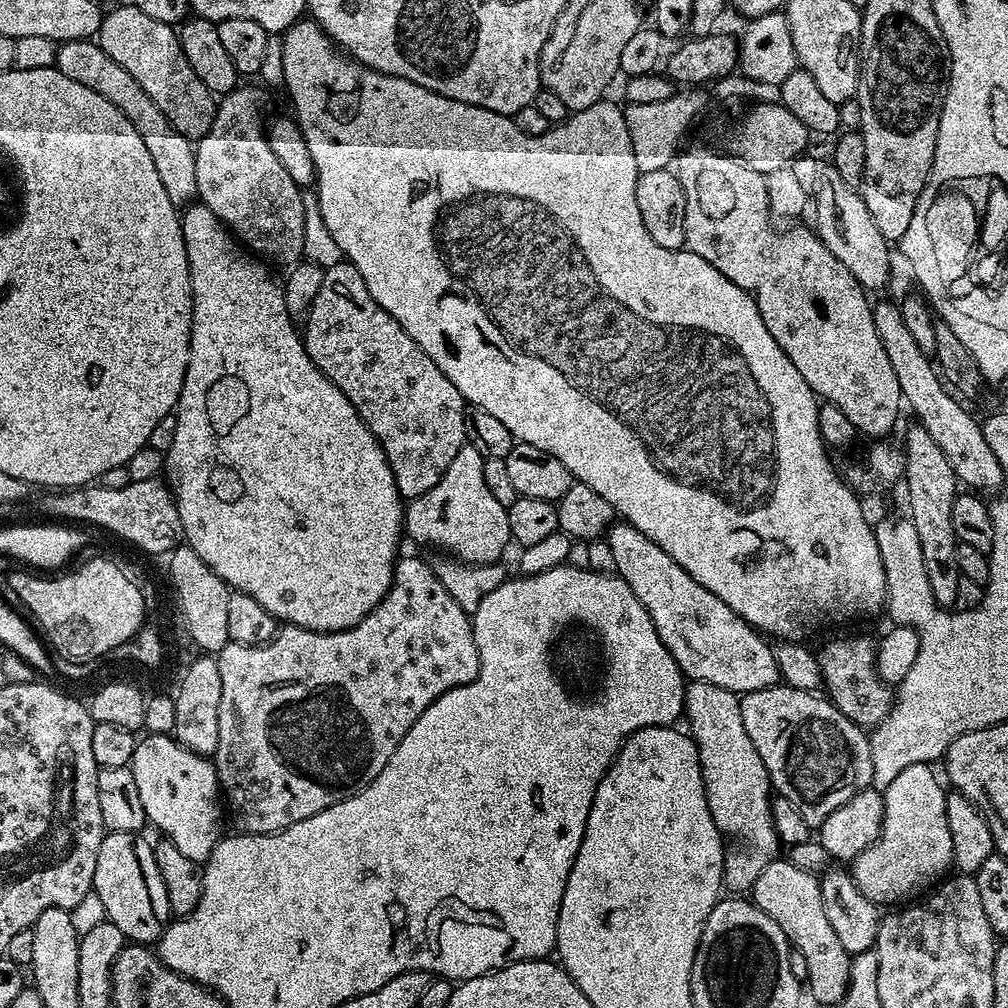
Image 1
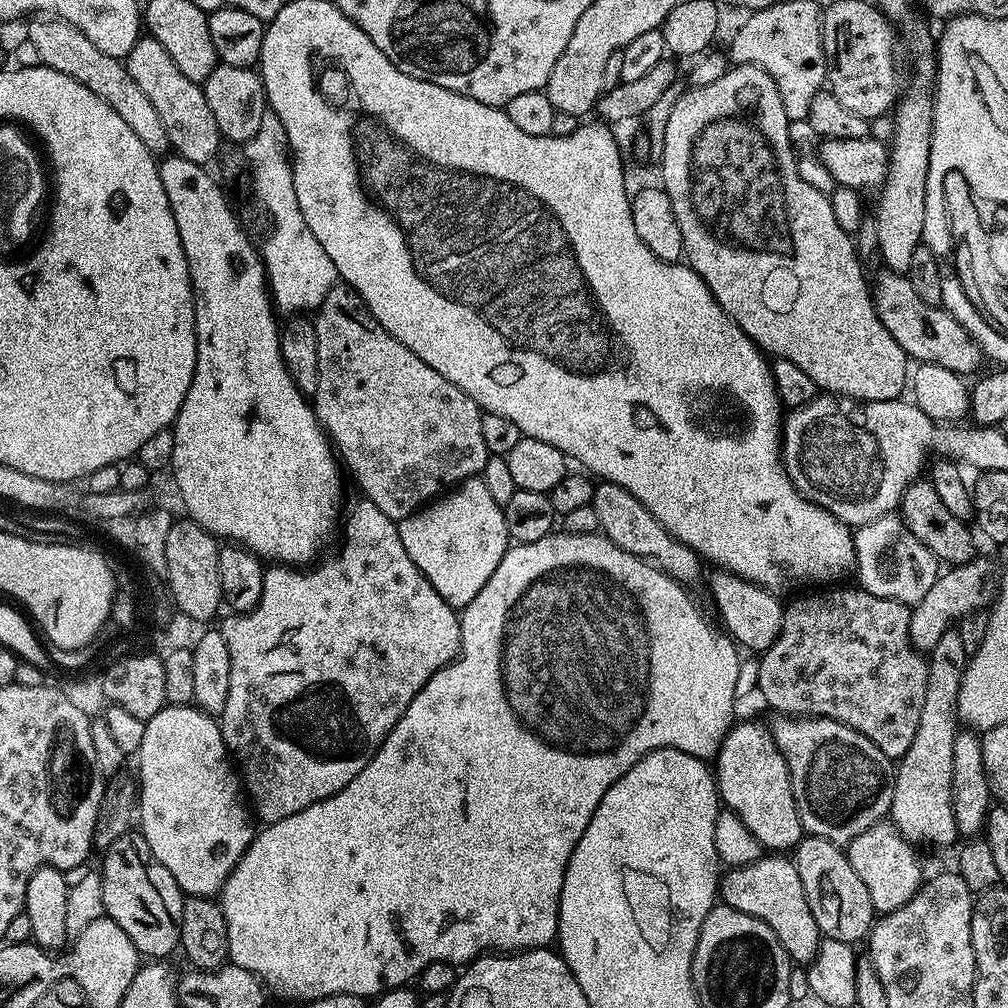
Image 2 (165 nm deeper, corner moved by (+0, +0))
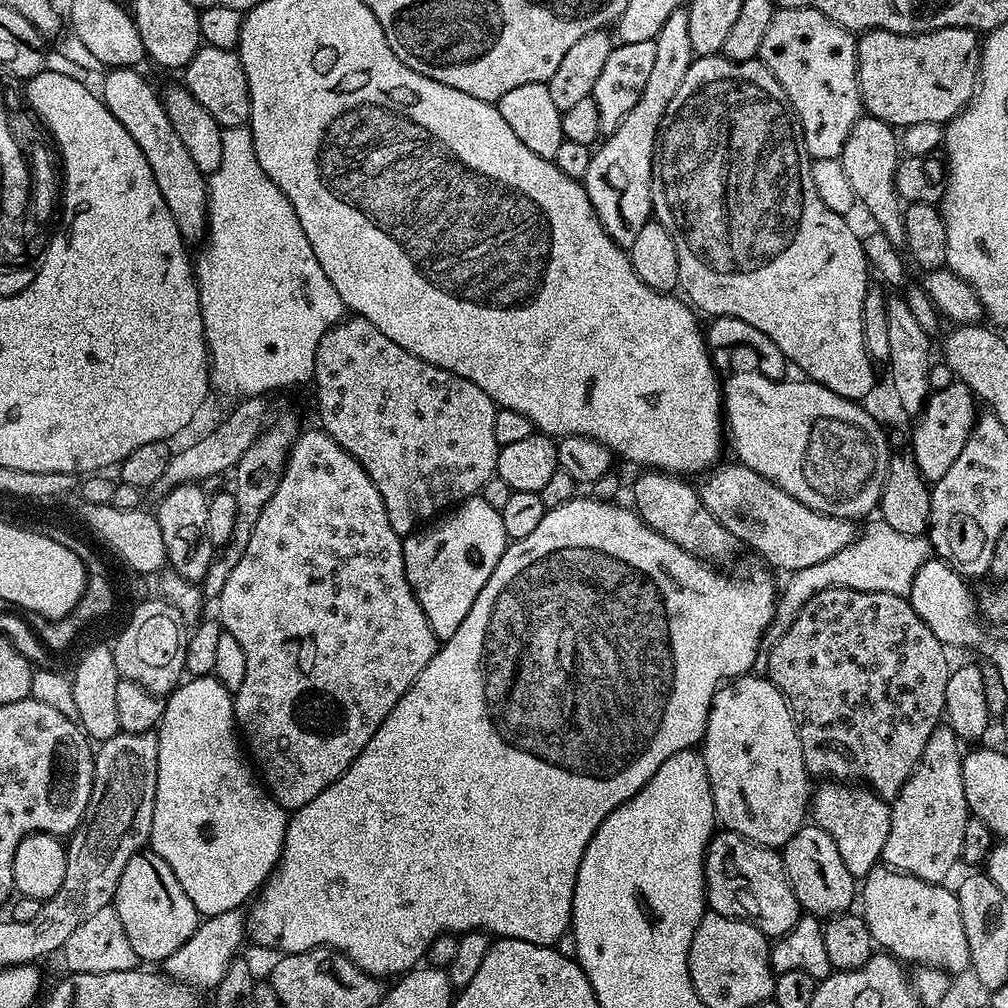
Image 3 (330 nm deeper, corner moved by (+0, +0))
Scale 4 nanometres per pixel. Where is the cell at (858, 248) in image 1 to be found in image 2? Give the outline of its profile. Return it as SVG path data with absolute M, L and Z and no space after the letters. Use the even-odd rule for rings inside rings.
M880 270L876 280L874 276L874 303L882 326L890 330L890 338L902 346L909 361L944 366L963 378L981 371L982 353L974 338L970 338L968 331L944 307L922 302L905 273Z

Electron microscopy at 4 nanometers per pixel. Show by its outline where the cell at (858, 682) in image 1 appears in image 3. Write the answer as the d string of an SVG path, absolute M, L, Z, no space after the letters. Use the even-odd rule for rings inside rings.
M827 588L807 600L802 610L798 610L798 618L794 618L790 630L786 630L786 634L782 634L782 638L778 638L776 645L771 648L767 679L771 680L772 685L788 701L809 777L824 776L820 778L827 778L832 782L863 782L881 800L885 802L895 800L904 783L910 778L910 774L918 766L922 758L922 750L926 750L926 742L930 742L930 734L941 723L944 716L946 682L950 671L947 654L949 655L945 645L941 644L938 638L934 638L930 626L926 626L926 622L918 618L911 602L898 594L863 592L853 588Z

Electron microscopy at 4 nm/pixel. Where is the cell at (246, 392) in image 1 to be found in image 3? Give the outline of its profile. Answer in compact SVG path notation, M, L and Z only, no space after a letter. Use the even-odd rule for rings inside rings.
M135 67L131 68L114 68L103 77L102 80L102 99L104 105L126 126L126 134L138 142L138 150L146 154L146 162L150 162L150 174L154 174L154 182L158 182L158 190L162 190L162 198L166 198L166 206L170 206L170 214L174 214L174 223L178 225L178 230L182 234L185 242L192 240L203 241L206 236L208 226L208 181L205 173L194 166L190 153L186 151L186 146L182 146L182 138L170 126L170 118L164 109L163 99L152 89L152 84L144 76L139 76Z

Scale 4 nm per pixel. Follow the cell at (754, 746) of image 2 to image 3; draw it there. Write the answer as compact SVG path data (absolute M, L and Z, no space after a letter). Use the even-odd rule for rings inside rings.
M745 674L729 680L717 688L712 705L710 706L710 714L708 715L708 725L704 731L704 739L702 741L702 755L706 762L706 770L710 778L710 790L714 798L714 806L716 807L716 819L727 831L737 832L739 836L744 836L748 840L753 840L755 844L763 844L766 848L783 849L786 842L790 842L790 838L794 838L794 834L798 829L805 827L806 813L810 808L810 777L808 767L804 765L804 755L802 754L802 746L800 739L796 733L796 724L792 721L792 712L788 708L788 701L784 699L784 695L772 685L771 680L757 676L755 674Z

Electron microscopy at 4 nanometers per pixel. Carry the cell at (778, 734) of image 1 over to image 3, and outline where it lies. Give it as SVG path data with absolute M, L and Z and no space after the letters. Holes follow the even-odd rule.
M824 782L820 789L810 796L810 816L815 827L826 830L842 854L842 863L850 874L863 878L881 863L886 837L890 835L891 807L875 792L864 786L843 786L836 782Z

